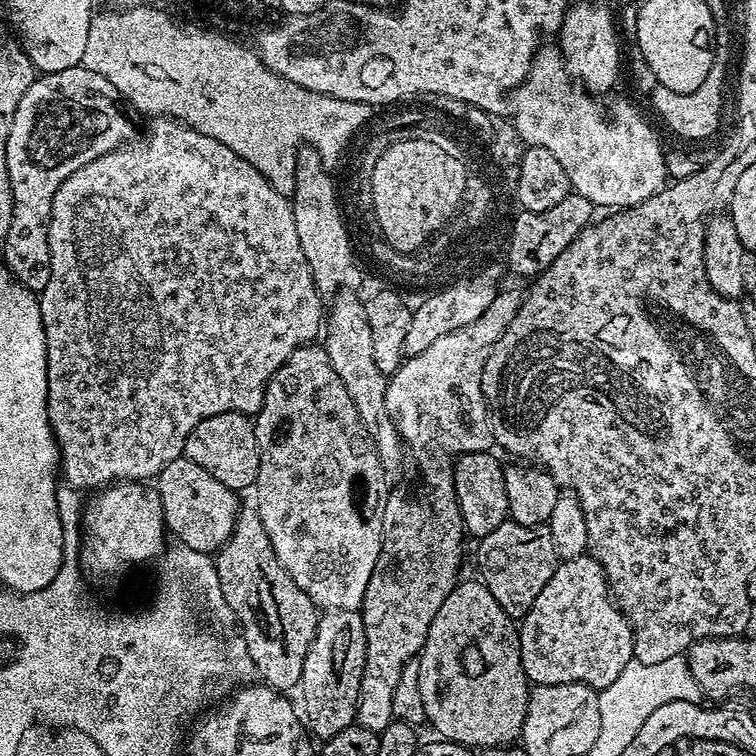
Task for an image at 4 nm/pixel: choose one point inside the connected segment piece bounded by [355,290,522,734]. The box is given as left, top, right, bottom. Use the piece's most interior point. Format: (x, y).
(435, 398)

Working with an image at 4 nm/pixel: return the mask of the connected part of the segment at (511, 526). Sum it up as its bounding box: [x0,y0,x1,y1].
[476,518,558,621]

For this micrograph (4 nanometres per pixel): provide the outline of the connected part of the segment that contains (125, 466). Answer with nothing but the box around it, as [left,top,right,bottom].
[38,116,326,490]

